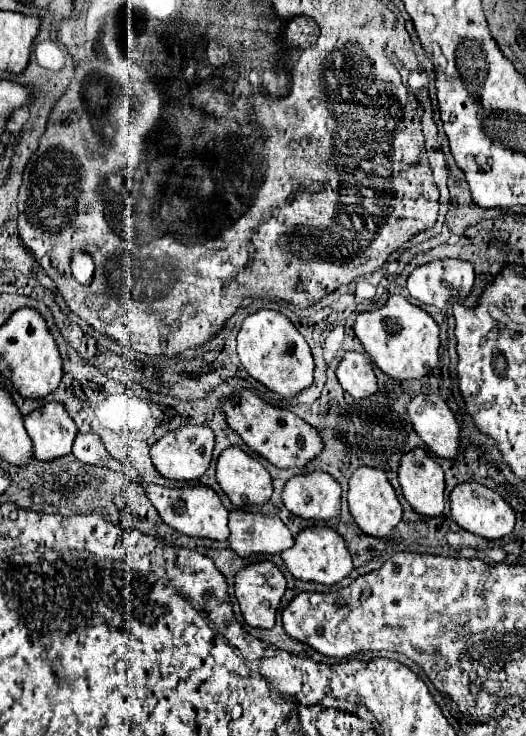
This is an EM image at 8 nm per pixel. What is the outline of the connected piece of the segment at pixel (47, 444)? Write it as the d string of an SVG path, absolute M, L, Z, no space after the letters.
M56 401L28 413L24 417L24 425L34 445L34 457L42 461L68 455L78 433L64 405Z

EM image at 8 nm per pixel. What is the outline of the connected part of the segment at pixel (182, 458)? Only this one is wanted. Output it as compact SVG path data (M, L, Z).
M184 425L176 431L166 433L160 441L156 441L152 445L152 463L158 469L160 475L168 477L168 479L198 479L206 473L206 469L210 467L210 459L212 459L212 449L214 449L214 433L208 427L194 427L194 425Z

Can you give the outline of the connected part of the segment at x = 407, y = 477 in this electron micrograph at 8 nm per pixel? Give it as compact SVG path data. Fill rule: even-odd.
M412 449L400 459L398 483L410 507L424 517L438 517L444 509L444 471L424 451Z

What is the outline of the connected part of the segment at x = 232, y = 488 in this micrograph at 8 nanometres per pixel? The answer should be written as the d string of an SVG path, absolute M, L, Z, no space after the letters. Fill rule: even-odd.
M228 447L220 453L216 479L234 505L264 505L272 495L270 473L240 447Z

